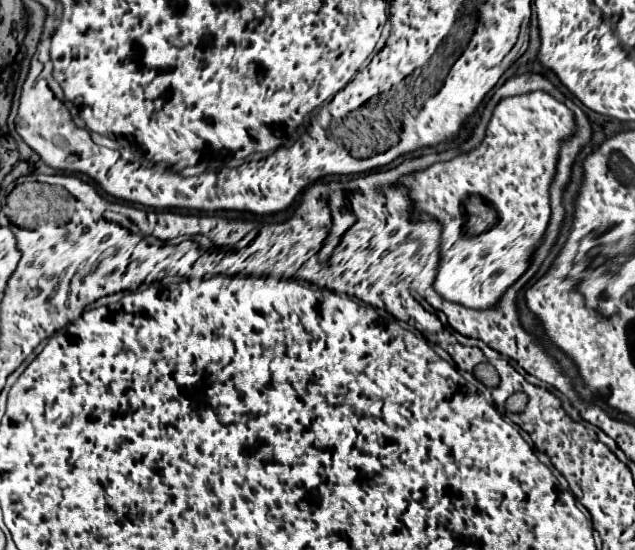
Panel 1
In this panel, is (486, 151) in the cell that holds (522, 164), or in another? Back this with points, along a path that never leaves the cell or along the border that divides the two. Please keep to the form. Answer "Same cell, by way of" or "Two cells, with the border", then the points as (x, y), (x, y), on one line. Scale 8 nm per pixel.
Same cell, by way of (506, 151)

